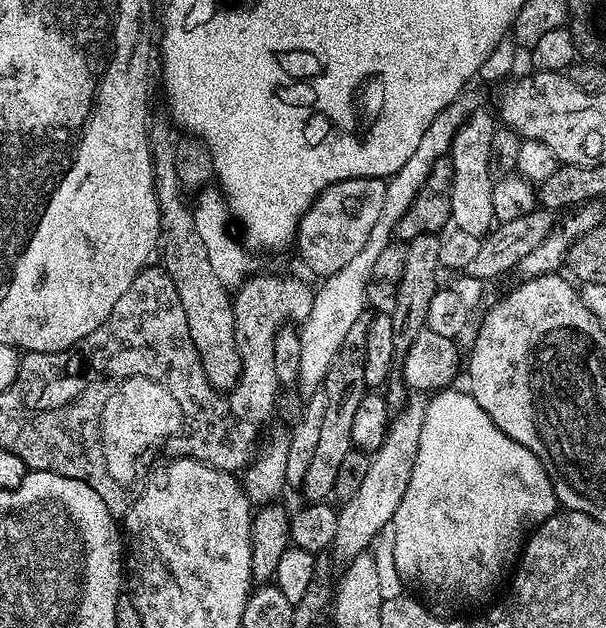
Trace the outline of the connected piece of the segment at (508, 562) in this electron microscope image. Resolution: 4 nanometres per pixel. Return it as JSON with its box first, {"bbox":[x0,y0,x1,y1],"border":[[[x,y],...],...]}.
{"bbox":[393,391,559,604],"border":[[[438,391],[430,399],[434,400],[428,401],[425,407],[423,434],[419,434],[419,450],[415,454],[411,482],[407,482],[407,494],[403,494],[403,498],[399,502],[399,510],[395,510],[393,515],[395,570],[399,570],[399,578],[402,582],[408,587],[410,584],[411,587],[418,588],[422,592],[420,595],[426,601],[434,600],[437,604],[481,604],[492,594],[493,588],[499,587],[501,583],[503,583],[502,585],[506,583],[507,577],[514,571],[526,540],[532,536],[533,531],[543,521],[558,511],[559,505],[555,490],[551,486],[551,478],[539,462],[539,458],[535,458],[535,454],[531,454],[531,450],[527,450],[527,446],[519,446],[519,442],[515,442],[515,438],[507,438],[507,434],[503,434],[503,430],[499,430],[499,426],[495,426],[495,422],[491,422],[491,418],[487,418],[483,406],[479,406],[479,402],[475,402],[475,398],[470,396],[468,391],[453,391]]]}

